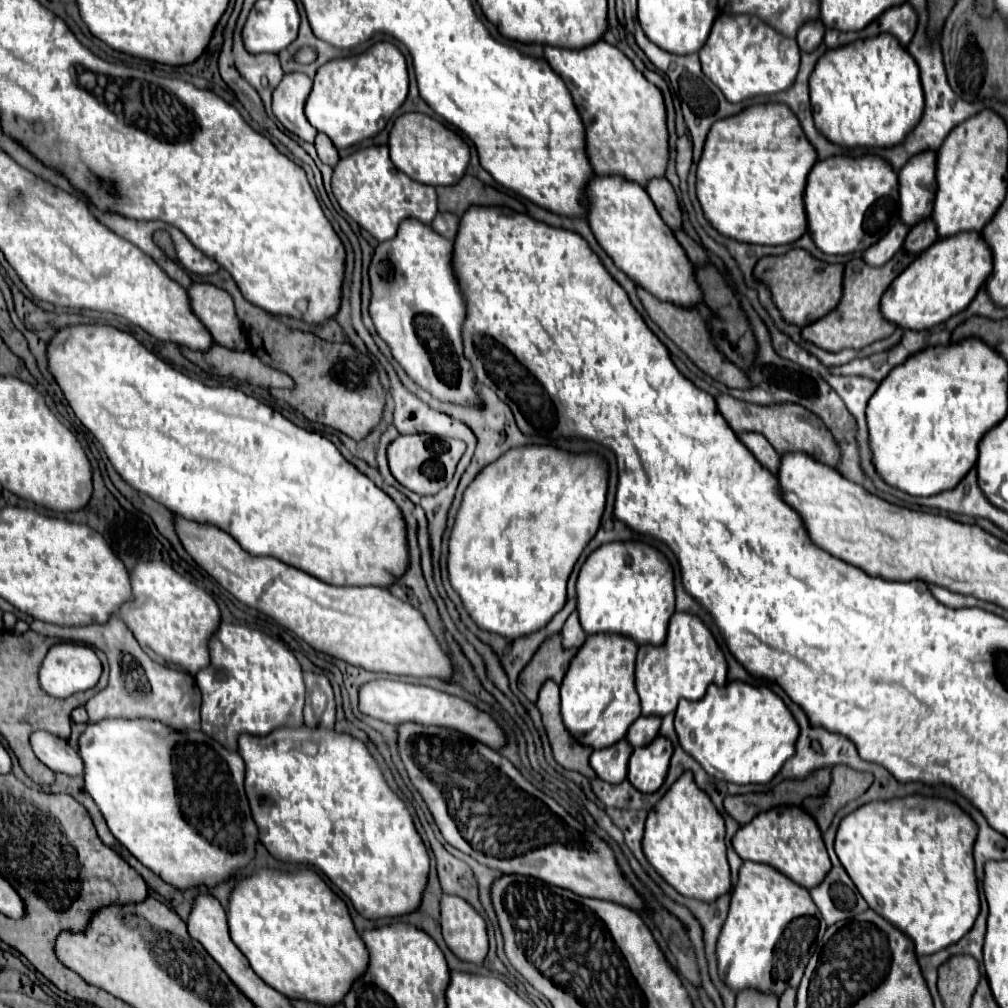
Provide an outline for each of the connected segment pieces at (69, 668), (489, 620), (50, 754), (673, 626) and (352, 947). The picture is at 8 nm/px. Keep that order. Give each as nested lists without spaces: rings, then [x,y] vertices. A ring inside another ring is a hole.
[[[60,642],[52,646],[54,650],[48,652],[40,666],[40,686],[54,698],[68,698],[76,692],[90,690],[98,684],[100,674],[102,674],[102,664],[94,650],[86,644],[76,644],[76,642]]]
[[[522,446],[488,464],[466,488],[448,540],[448,580],[478,628],[516,640],[542,630],[566,604],[566,580],[600,526],[606,504],[606,462],[552,446]]]
[[[38,730],[30,734],[30,744],[36,754],[36,758],[46,764],[54,772],[64,772],[68,776],[80,776],[82,774],[82,760],[78,752],[64,740],[50,732]]]
[[[674,614],[668,626],[668,636],[666,642],[660,648],[640,648],[638,650],[638,660],[636,660],[636,690],[642,702],[642,716],[660,716],[664,718],[666,714],[676,712],[678,702],[682,698],[686,700],[700,700],[706,694],[706,688],[710,684],[716,686],[724,686],[726,684],[726,658],[720,650],[720,646],[716,644],[714,636],[710,634],[710,630],[696,618],[690,614]]]
[[[274,868],[254,870],[230,892],[226,916],[232,942],[248,958],[252,970],[268,986],[288,998],[302,998],[320,1002],[324,1006],[334,1006],[336,1002],[342,1002],[346,990],[350,990],[352,980],[366,970],[368,952],[350,920],[346,904],[312,868],[300,868],[292,872]]]

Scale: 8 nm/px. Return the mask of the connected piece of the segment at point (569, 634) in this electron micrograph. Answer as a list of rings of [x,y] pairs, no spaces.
[[[572,612],[562,628],[562,646],[570,650],[570,648],[580,648],[584,642],[586,642],[586,634],[582,632],[582,626],[578,622],[578,614]]]

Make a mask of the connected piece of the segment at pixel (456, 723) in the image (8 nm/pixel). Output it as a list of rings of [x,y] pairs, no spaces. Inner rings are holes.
[[[374,680],[360,688],[360,710],[372,718],[384,720],[388,724],[426,724],[426,726],[440,726],[440,728],[454,728],[456,732],[462,732],[482,744],[486,744],[492,750],[500,750],[506,742],[506,736],[496,726],[496,722],[486,714],[476,710],[470,702],[450,696],[446,692],[420,686],[420,684],[408,684],[400,680]]]

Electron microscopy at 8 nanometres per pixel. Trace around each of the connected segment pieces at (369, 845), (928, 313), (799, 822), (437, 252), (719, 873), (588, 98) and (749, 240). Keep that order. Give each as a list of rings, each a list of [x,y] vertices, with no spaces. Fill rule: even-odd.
[[[298,726],[298,728],[278,728],[278,730],[272,730],[270,734],[266,736],[250,736],[250,734],[242,734],[238,738],[238,752],[240,756],[244,758],[246,762],[246,784],[244,784],[244,790],[246,790],[246,796],[248,796],[248,804],[250,804],[250,812],[252,812],[252,818],[258,826],[258,840],[266,846],[266,850],[282,860],[282,862],[298,862],[298,864],[310,864],[318,870],[322,870],[332,884],[336,884],[348,898],[350,902],[354,904],[356,912],[362,914],[364,918],[370,918],[370,920],[376,920],[376,918],[394,918],[394,916],[402,916],[402,914],[408,914],[408,912],[414,912],[420,904],[420,898],[422,898],[422,890],[426,886],[426,880],[428,880],[428,852],[424,848],[424,842],[422,838],[418,836],[416,828],[414,828],[414,820],[406,808],[406,804],[396,796],[396,792],[388,786],[378,762],[374,760],[374,756],[370,754],[368,746],[358,740],[358,738],[352,738],[350,734],[344,734],[344,732],[338,732],[334,728],[324,728],[324,726],[316,726],[316,728],[308,728],[308,726]],[[306,740],[314,740],[318,742],[318,754],[314,756],[308,756],[302,752],[302,744]]]
[[[964,232],[952,236],[950,240],[938,240],[922,252],[884,292],[880,300],[882,318],[902,330],[922,332],[934,328],[966,310],[984,286],[990,268],[992,256],[980,234]]]
[[[774,808],[758,814],[736,832],[732,846],[742,860],[768,864],[808,890],[818,886],[832,868],[816,822],[802,808]]]
[[[406,220],[398,228],[398,236],[394,240],[378,244],[372,264],[368,270],[370,276],[370,318],[376,326],[378,336],[388,344],[394,360],[404,368],[408,378],[420,388],[428,390],[436,400],[480,408],[482,396],[474,388],[474,368],[464,356],[462,346],[462,324],[466,320],[466,300],[458,286],[456,272],[452,268],[454,262],[454,246],[450,240],[438,236],[430,226],[424,226],[418,220]]]
[[[692,772],[682,774],[664,798],[650,810],[642,852],[652,868],[682,896],[702,902],[714,902],[730,890],[730,866],[724,844],[724,818],[714,808],[706,792],[692,778]]]
[[[598,40],[580,50],[544,46],[544,56],[552,66],[552,70],[568,84],[576,110],[586,126],[586,152],[594,172],[618,174],[624,176],[626,180],[638,182],[640,186],[644,186],[646,180],[654,176],[664,176],[666,162],[668,162],[668,132],[666,132],[666,108],[664,108],[662,92],[654,84],[650,84],[616,46],[604,40]],[[600,146],[606,146],[606,152],[602,150],[602,154],[608,156],[610,152],[612,156],[610,160],[604,160],[604,156],[600,154]]]
[[[766,104],[750,106],[738,116],[718,120],[706,138],[702,158],[696,172],[696,196],[702,206],[702,212],[712,228],[722,236],[734,238],[744,244],[758,246],[782,246],[796,242],[806,232],[806,214],[804,214],[804,186],[810,168],[816,162],[816,152],[806,140],[800,122],[792,110],[784,104]]]

